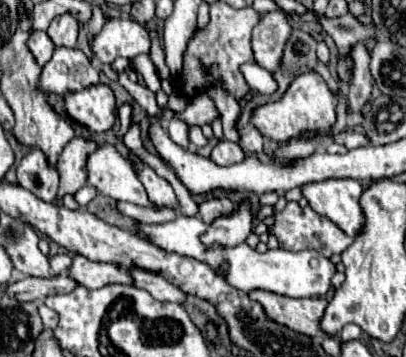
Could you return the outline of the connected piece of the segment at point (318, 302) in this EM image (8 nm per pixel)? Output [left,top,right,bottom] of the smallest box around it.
[250,289,336,339]

